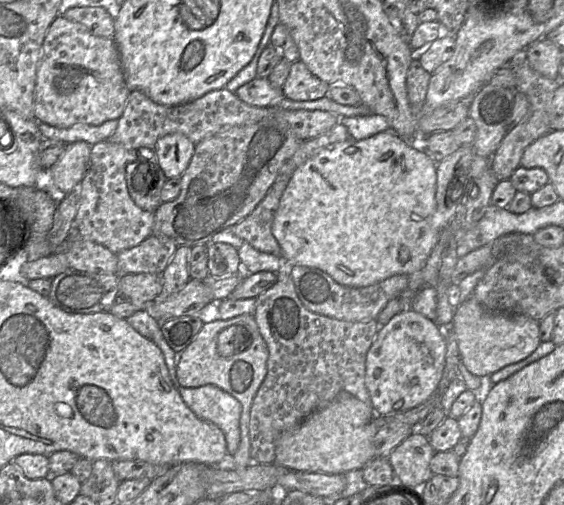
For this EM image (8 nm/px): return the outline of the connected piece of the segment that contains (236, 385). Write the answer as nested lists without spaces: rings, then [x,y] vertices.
[[[240,315],[239,344],[237,352],[224,358],[217,352],[217,336],[227,327],[233,326],[233,318],[213,319],[205,322],[194,340],[176,357],[177,378],[183,387],[197,388],[212,384],[236,398],[241,404],[240,443],[234,455],[229,456],[229,466],[242,469],[252,462],[250,457],[249,420],[253,399],[267,374],[268,347],[263,339],[254,315]]]

